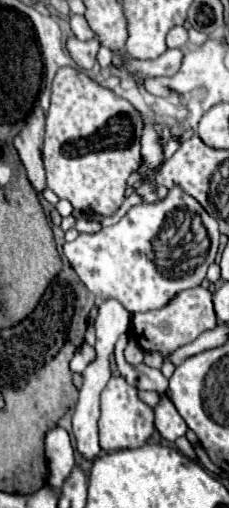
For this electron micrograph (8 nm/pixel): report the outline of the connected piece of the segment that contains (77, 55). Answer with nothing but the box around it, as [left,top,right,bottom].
[66,38,100,70]

